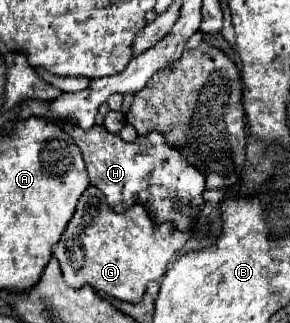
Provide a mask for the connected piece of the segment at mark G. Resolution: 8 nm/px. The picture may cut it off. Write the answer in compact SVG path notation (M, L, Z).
M88 187L76 207L76 213L72 215L72 221L64 229L64 237L52 247L54 257L60 261L64 279L70 287L82 287L90 285L94 291L102 295L110 295L114 299L122 299L128 303L138 303L142 295L148 289L150 281L158 281L164 273L170 261L176 257L176 253L186 245L186 241L192 237L192 227L190 229L176 229L170 223L156 223L154 217L148 213L146 205L132 205L124 213L114 213L100 189Z

